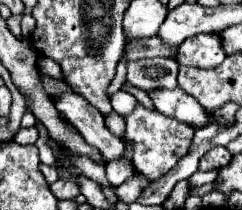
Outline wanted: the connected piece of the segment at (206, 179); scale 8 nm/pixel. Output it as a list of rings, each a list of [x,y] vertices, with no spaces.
[[[220,170],[196,172],[196,174],[194,174],[194,176],[190,176],[188,180],[190,180],[190,184],[192,184],[192,186],[204,186],[204,184],[210,184],[210,182],[214,182],[214,180],[216,180],[216,176],[218,176],[218,172],[220,172]]]

